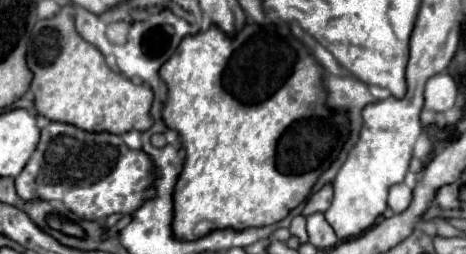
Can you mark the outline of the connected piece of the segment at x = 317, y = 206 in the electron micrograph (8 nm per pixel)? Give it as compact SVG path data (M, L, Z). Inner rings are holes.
M325 186L321 188L317 194L313 194L305 208L303 208L303 216L309 216L309 214L315 214L315 212L325 212L331 204L331 198L333 198L333 188L331 186Z

